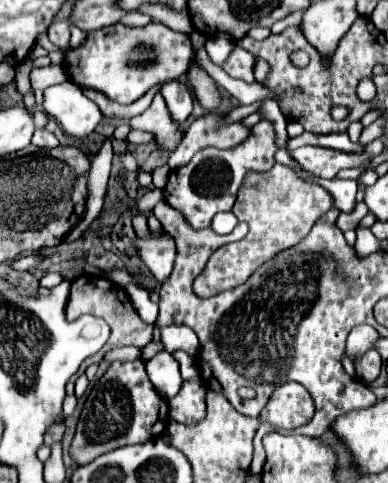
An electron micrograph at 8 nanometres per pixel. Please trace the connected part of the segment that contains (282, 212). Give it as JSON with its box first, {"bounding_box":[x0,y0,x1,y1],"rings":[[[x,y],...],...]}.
{"bounding_box":[194,164,322,298],"rings":[[[274,164],[266,172],[246,174],[232,212],[238,220],[250,226],[250,232],[244,236],[244,240],[228,244],[212,254],[204,272],[194,280],[194,292],[200,298],[210,298],[244,284],[264,262],[288,248],[294,248],[322,216],[320,186],[300,180],[294,170],[284,164]]]}

